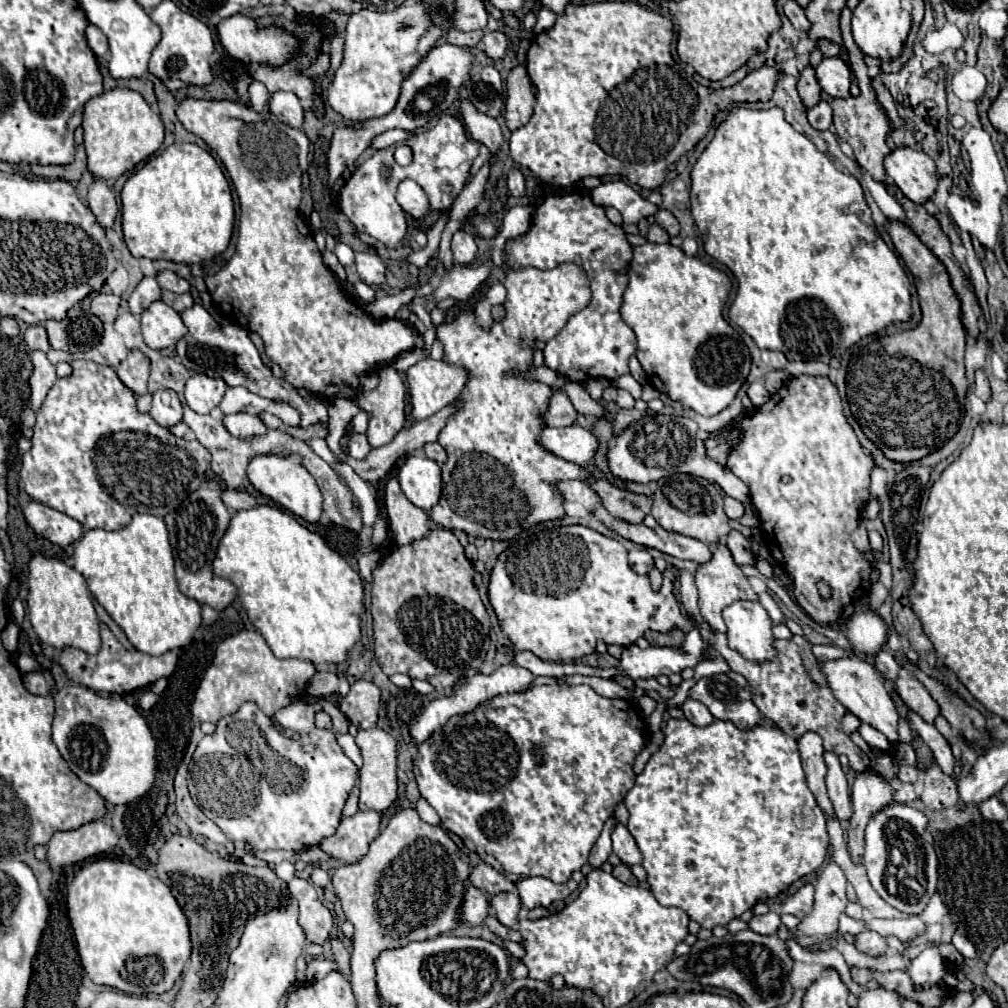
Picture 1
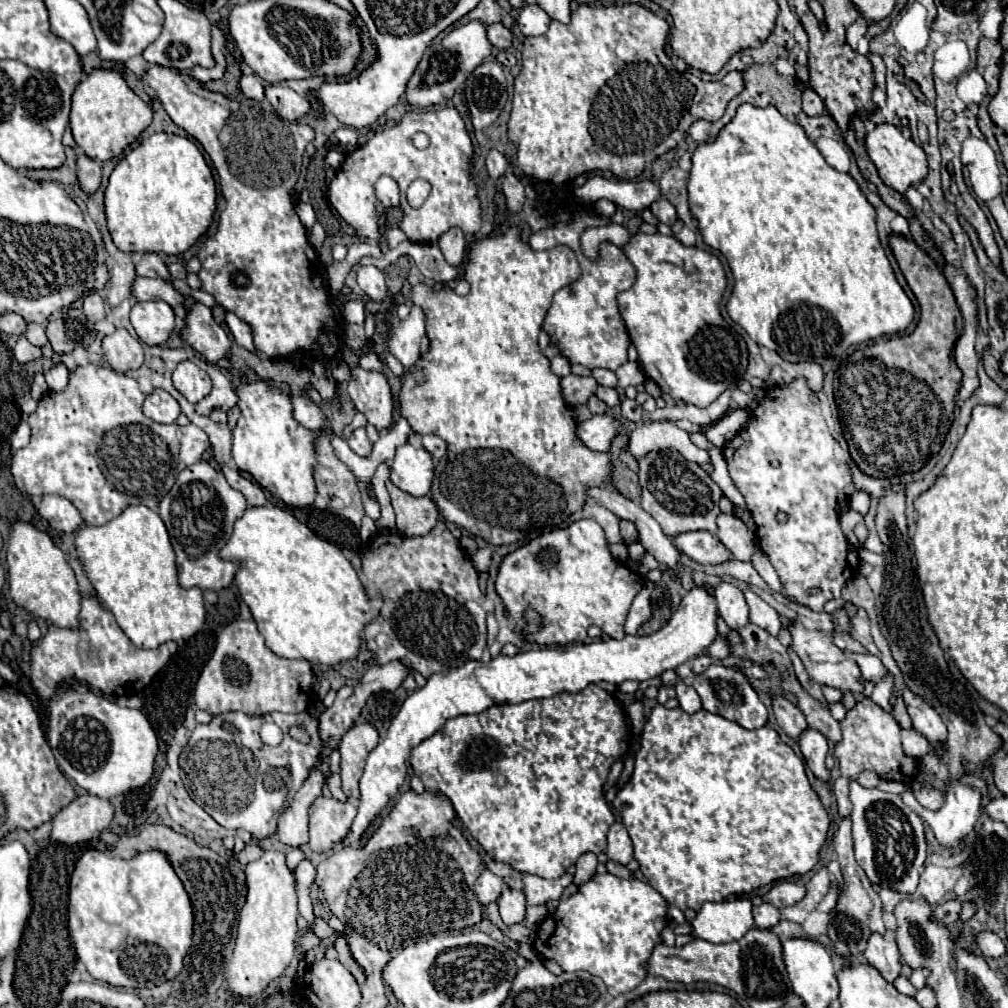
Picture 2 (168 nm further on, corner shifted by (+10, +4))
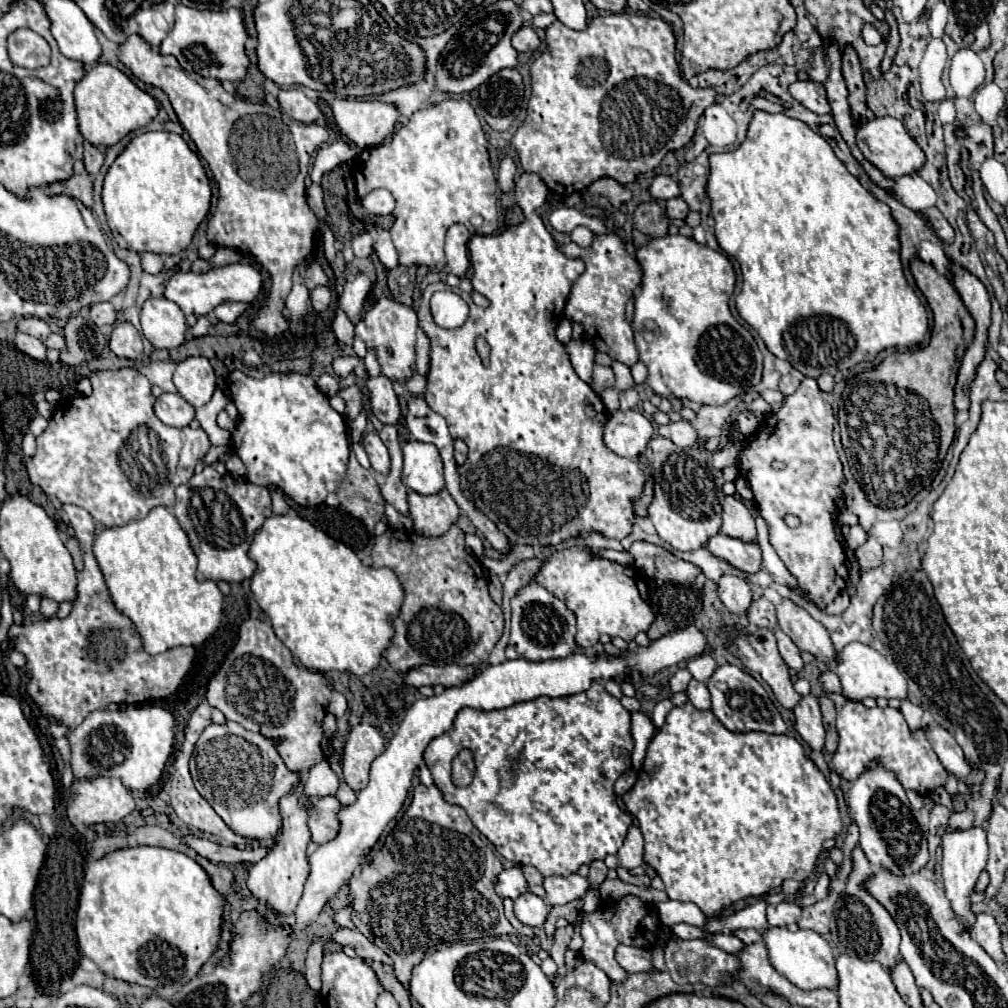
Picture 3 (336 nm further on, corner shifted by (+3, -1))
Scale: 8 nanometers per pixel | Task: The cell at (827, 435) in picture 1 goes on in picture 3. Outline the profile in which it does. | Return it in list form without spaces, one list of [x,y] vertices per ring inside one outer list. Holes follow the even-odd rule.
[[[804,379],[796,393],[784,399],[784,405],[770,413],[764,427],[746,443],[740,455],[740,473],[748,481],[754,501],[758,505],[758,513],[770,527],[770,543],[790,575],[798,581],[802,595],[816,605],[818,609],[826,609],[836,595],[846,589],[848,581],[848,567],[846,567],[846,553],[844,545],[836,533],[836,501],[840,497],[840,485],[846,481],[842,473],[842,463],[838,459],[834,441],[832,441],[832,427],[834,427],[834,411],[832,411],[832,393],[822,393],[816,385],[816,379]],[[794,513],[800,517],[798,529],[788,529],[784,523],[784,515]]]

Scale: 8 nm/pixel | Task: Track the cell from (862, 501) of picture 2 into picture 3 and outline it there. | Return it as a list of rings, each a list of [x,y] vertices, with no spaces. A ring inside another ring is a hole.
[[[868,535],[866,543],[856,549],[856,559],[858,559],[862,571],[874,569],[874,567],[878,567],[882,563],[882,547],[876,541],[874,535]]]

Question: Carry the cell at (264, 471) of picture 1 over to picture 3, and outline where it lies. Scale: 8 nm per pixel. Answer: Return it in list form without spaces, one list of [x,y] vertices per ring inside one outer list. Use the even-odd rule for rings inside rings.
[[[232,371],[228,389],[240,415],[238,427],[232,433],[232,445],[248,469],[248,481],[254,485],[278,487],[294,503],[304,507],[322,505],[326,495],[334,493],[346,475],[350,441],[346,433],[346,419],[330,407],[328,397],[320,393],[316,381],[300,373],[270,373],[264,379],[252,379],[242,371]]]

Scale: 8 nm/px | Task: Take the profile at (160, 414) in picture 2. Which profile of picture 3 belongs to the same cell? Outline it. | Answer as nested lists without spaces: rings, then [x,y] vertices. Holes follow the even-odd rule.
[[[162,393],[154,403],[154,413],[170,427],[186,427],[194,419],[194,407],[174,393]]]

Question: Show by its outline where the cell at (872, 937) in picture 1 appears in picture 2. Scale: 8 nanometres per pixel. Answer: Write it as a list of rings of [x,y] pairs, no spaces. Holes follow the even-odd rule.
[[[873,934],[869,938],[867,950],[865,950],[865,958],[869,964],[873,964],[881,976],[893,984],[899,974],[901,974],[901,962],[899,962],[899,952],[897,952],[897,944],[893,938],[885,938],[881,934]]]

